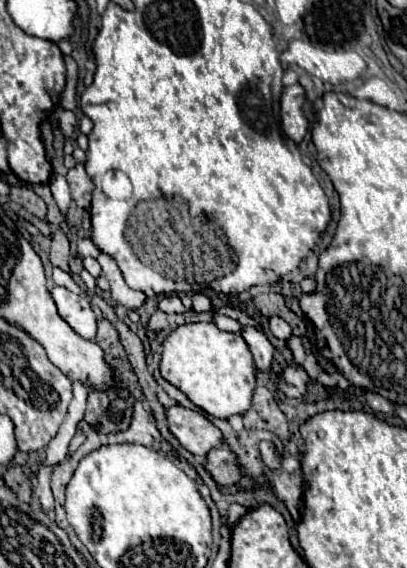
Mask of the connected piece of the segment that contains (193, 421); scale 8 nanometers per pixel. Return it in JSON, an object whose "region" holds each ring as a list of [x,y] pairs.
{"region":[[[182,405],[168,407],[166,419],[170,433],[180,441],[180,445],[202,459],[212,447],[222,443],[220,429],[192,409],[186,409]]]}

